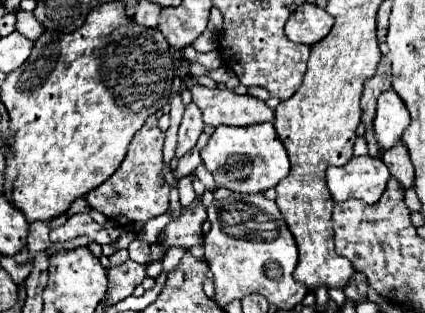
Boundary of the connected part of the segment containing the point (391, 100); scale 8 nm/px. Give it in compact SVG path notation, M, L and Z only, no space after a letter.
M387 89L377 99L377 117L373 123L375 123L375 137L383 151L393 147L393 143L401 139L403 131L407 129L409 111L393 89Z

